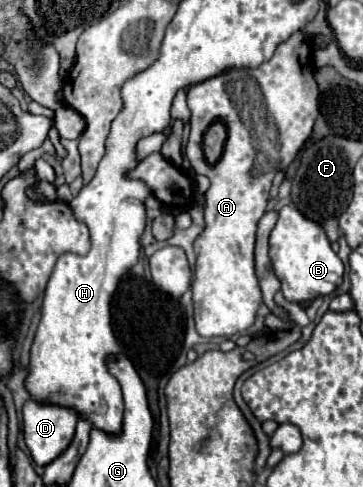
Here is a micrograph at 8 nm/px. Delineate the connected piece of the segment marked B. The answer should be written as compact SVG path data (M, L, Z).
M287 205L279 211L277 225L269 237L269 257L287 301L313 301L315 297L333 293L343 281L343 263L331 249L323 227L317 221L307 219L293 205Z

